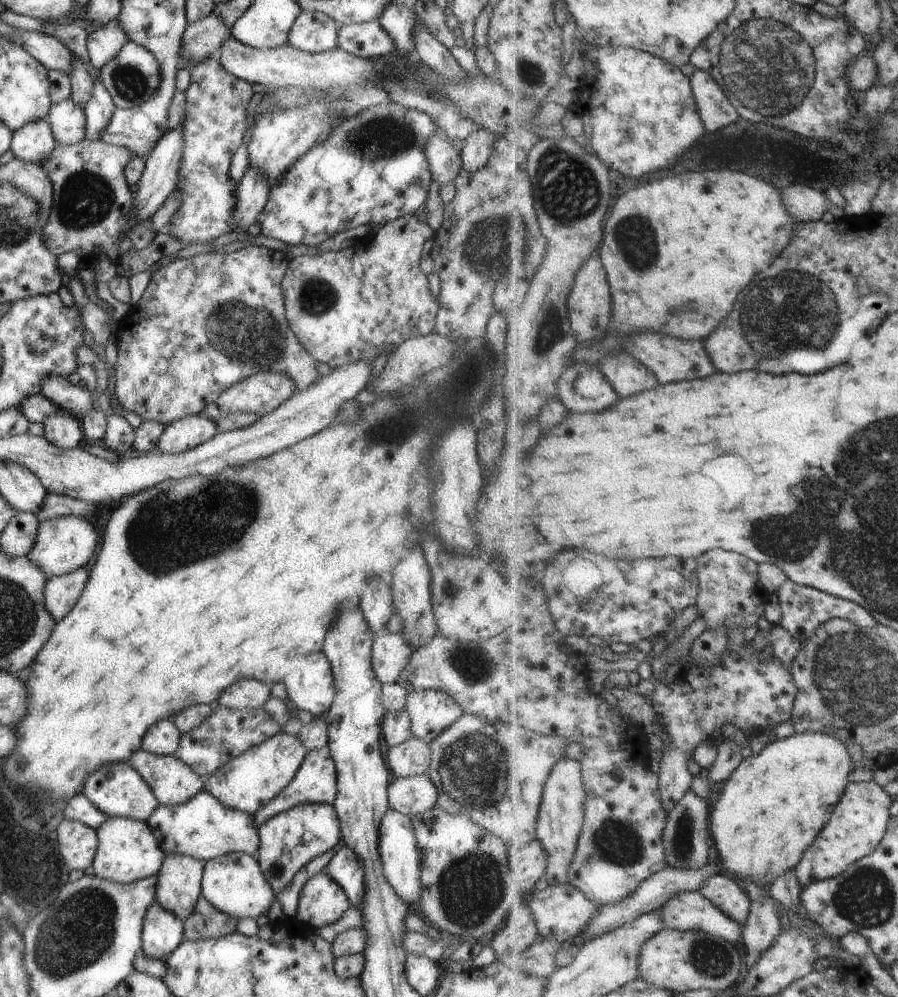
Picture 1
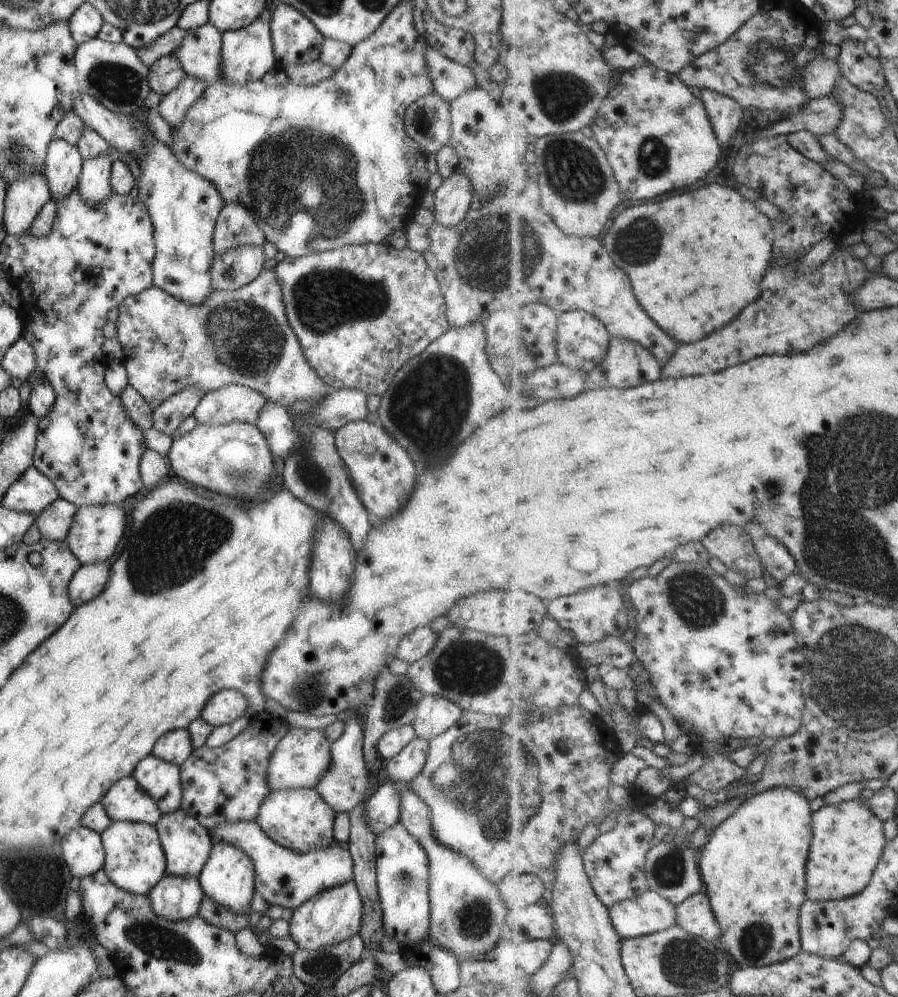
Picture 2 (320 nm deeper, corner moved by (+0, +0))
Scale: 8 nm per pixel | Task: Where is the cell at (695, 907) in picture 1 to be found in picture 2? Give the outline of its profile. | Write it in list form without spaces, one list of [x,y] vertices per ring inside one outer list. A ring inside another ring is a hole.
[[[651,888],[636,899],[614,904],[610,915],[622,939],[650,935],[678,924],[677,907]]]

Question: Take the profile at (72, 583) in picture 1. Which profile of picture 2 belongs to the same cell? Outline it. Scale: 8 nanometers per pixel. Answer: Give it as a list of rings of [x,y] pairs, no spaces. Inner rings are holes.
[[[111,560],[85,563],[70,576],[67,592],[74,608],[95,598],[104,589],[110,563]]]

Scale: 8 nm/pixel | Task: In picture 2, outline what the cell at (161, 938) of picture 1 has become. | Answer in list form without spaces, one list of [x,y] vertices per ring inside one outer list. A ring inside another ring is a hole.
[[[163,875],[146,897],[153,912],[160,917],[180,921],[197,914],[204,892],[198,877]]]

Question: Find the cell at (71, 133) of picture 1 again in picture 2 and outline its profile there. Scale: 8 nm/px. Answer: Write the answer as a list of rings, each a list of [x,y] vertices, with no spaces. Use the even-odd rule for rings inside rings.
[[[61,139],[49,141],[42,175],[46,178],[52,201],[66,197],[76,188],[82,161],[76,146]]]

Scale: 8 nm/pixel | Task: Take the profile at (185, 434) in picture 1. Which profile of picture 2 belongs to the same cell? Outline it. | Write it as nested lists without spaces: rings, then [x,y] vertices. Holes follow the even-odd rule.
[[[233,421],[224,425],[195,425],[192,430],[173,438],[165,456],[177,478],[223,496],[233,496],[245,504],[261,500],[261,488],[273,474],[273,456],[261,431],[248,422]]]

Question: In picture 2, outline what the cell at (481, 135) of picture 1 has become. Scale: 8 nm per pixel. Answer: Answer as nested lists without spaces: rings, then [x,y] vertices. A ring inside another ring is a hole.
[[[452,172],[434,191],[434,222],[451,228],[464,219],[473,198],[469,179],[459,172]]]

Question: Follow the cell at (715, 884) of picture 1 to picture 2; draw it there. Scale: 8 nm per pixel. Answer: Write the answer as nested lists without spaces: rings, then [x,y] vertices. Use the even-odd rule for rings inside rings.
[[[704,891],[683,901],[677,907],[677,912],[677,925],[681,928],[707,940],[718,940],[720,928]]]

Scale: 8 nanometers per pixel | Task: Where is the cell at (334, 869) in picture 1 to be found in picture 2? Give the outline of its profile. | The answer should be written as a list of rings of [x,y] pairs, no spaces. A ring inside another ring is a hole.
[[[254,820],[227,823],[209,832],[212,839],[221,839],[240,848],[252,860],[254,890],[261,894],[269,906],[281,906],[287,910],[296,909],[311,896],[350,881],[353,876],[353,863],[349,851],[345,845],[334,841],[325,848],[309,852],[292,851],[265,836]]]

